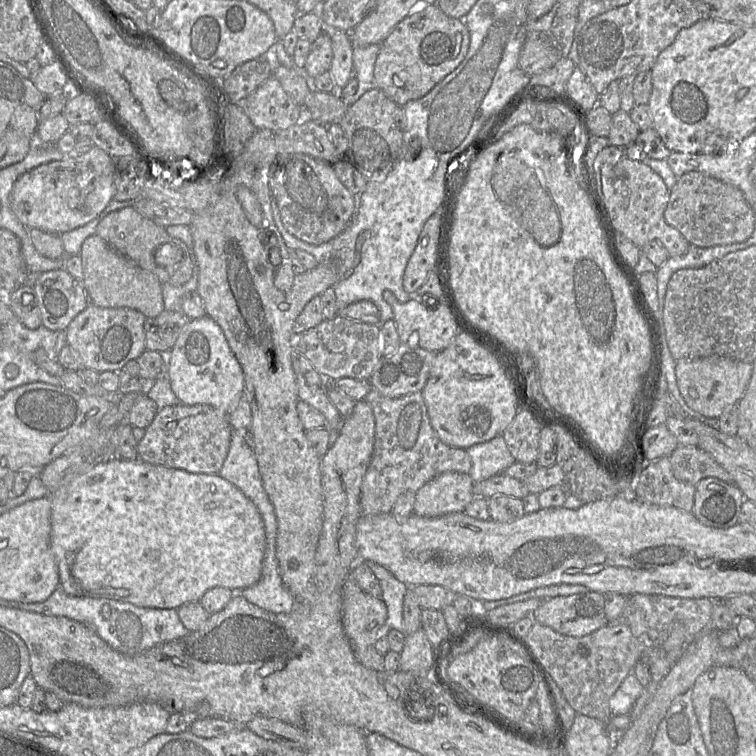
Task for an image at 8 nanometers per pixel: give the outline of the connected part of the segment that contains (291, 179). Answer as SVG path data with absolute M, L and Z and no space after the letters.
M304 154L278 155L269 173L269 186L285 229L311 245L326 243L342 233L354 217L356 197L338 179L333 165Z

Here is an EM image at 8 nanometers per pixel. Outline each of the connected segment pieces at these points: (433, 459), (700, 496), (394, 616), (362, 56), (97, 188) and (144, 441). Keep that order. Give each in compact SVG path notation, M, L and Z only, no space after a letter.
M371 389L365 400L372 408L375 418L375 440L372 458L361 484L361 515L391 513L393 506L404 492L416 493L425 483L444 472L468 473L471 470L471 459L465 449L444 444L432 428L421 392L414 392L402 397L388 398L376 389Z
M706 477L695 486L692 513L706 526L727 529L737 524L743 500L734 483Z
M367 562L367 564L378 579L382 589L381 599L388 611L386 629L396 629L404 633L403 603L404 597L411 587L400 582L385 567L374 562Z
M380 44L367 46L353 45L353 75L358 80L358 88L346 104L355 103L365 92L376 88L374 65L380 50Z
M93 146L88 152L66 154L60 161L51 161L24 173L10 193L12 211L29 229L61 235L95 219L115 194L113 158Z
M179 404L161 408L137 443L138 460L152 465L181 469L189 473L218 474L229 451L232 427L228 415L209 405Z

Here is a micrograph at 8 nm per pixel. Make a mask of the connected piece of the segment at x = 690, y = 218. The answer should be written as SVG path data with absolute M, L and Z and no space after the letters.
M687 172L677 179L670 190L664 218L697 247L743 242L753 233L755 222L751 207L737 187L700 172Z

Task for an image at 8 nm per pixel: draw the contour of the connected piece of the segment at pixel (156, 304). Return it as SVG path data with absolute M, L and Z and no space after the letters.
M97 234L85 239L78 256L83 267L82 284L94 305L134 309L141 312L146 319L157 317L164 310L161 283L157 276L118 253Z

